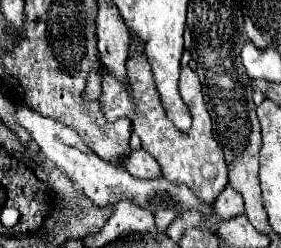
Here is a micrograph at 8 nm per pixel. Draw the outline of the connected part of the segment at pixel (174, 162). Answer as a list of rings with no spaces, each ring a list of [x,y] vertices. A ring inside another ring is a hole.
[[[130,54],[126,60],[126,76],[128,84],[112,72],[106,72],[102,78],[102,112],[104,116],[114,122],[118,118],[128,118],[132,122],[134,132],[142,140],[142,148],[154,156],[154,160],[160,164],[162,176],[174,184],[186,184],[198,198],[212,204],[214,198],[222,192],[222,188],[228,184],[228,166],[224,160],[224,150],[220,148],[218,140],[212,132],[212,120],[204,106],[202,98],[202,86],[198,80],[198,74],[184,66],[180,72],[178,90],[182,100],[188,104],[192,114],[192,128],[188,132],[180,132],[166,116],[166,108],[160,100],[160,94],[156,92],[156,84],[152,84],[152,68],[146,60],[146,56]],[[130,86],[130,92],[128,92]]]

